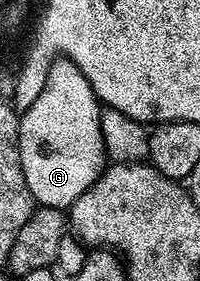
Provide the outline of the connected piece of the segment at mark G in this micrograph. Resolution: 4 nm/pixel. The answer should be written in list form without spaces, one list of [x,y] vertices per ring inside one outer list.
[[[56,56],[46,73],[45,87],[42,88],[41,94],[33,101],[27,110],[20,114],[19,131],[18,131],[18,153],[21,155],[22,174],[25,175],[25,181],[29,186],[29,191],[33,194],[35,201],[44,208],[67,209],[72,202],[80,197],[103,173],[107,165],[106,153],[104,151],[104,137],[101,135],[100,115],[102,113],[101,103],[92,89],[92,85],[85,77],[84,73],[77,67],[75,61],[67,57]]]

